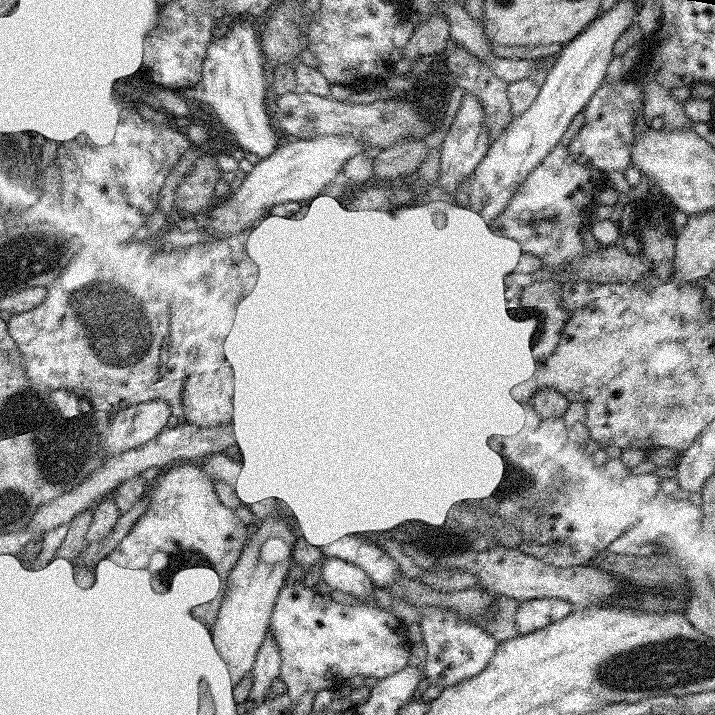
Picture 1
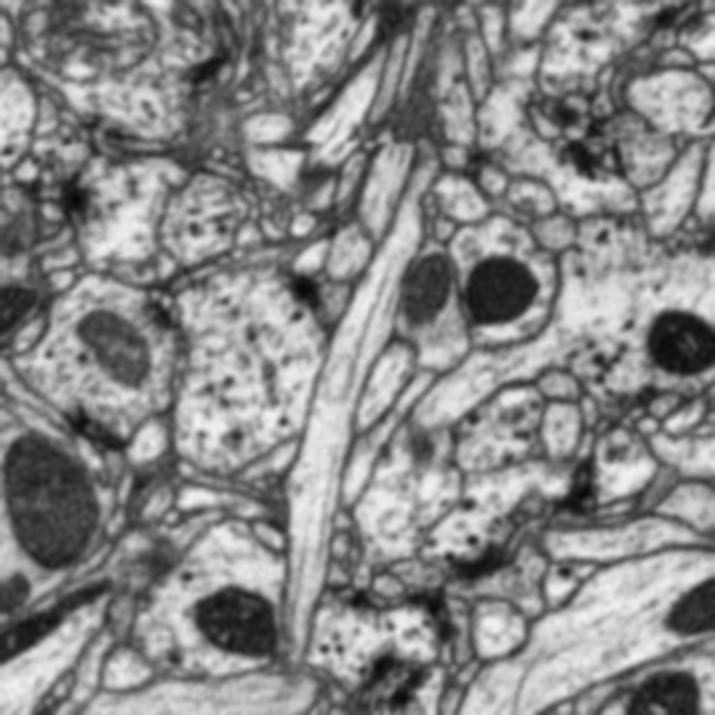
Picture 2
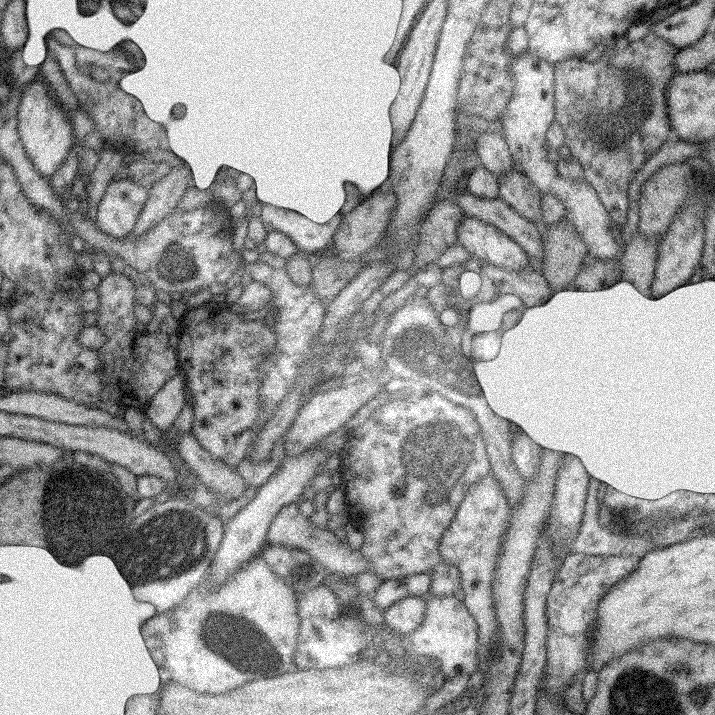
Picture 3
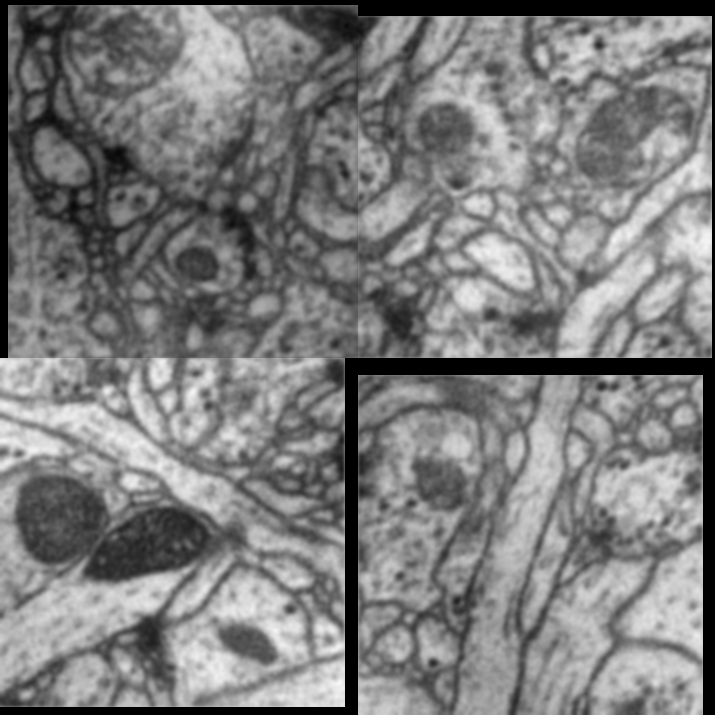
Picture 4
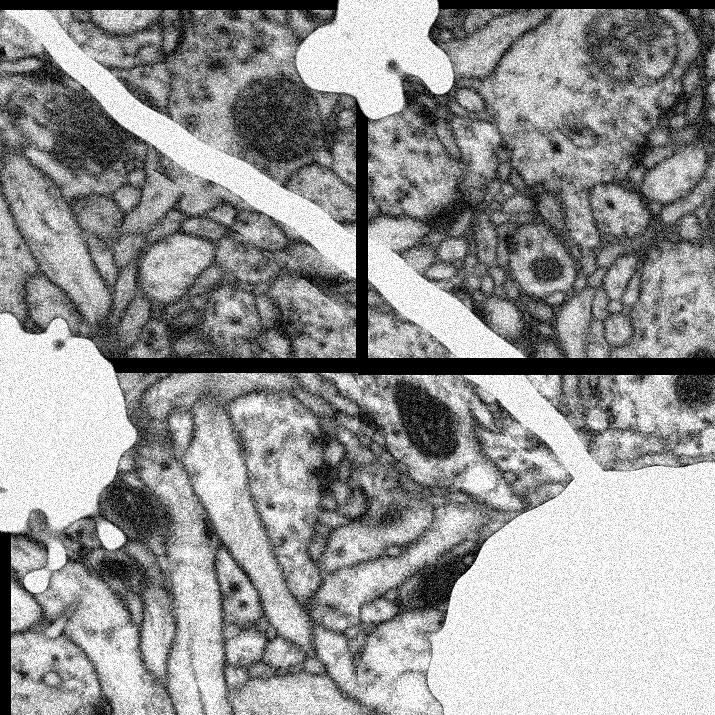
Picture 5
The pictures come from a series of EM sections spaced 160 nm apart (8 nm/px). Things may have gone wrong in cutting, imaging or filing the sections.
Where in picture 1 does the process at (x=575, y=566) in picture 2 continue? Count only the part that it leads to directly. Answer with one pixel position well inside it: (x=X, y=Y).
(x=532, y=614)

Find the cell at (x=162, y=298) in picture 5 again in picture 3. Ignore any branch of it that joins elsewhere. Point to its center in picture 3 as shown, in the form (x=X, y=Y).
(x=477, y=239)

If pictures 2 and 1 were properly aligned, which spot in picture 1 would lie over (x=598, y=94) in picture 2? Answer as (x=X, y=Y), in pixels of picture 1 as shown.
(x=633, y=161)

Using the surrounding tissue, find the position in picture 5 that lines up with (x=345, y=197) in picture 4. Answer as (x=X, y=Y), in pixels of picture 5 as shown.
(x=409, y=199)

